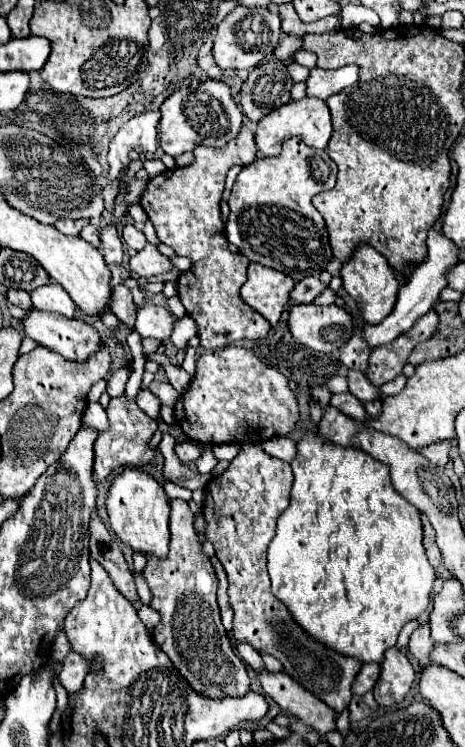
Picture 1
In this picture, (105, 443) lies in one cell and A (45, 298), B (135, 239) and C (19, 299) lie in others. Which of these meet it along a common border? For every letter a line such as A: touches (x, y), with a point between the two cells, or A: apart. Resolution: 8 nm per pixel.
A: apart
B: apart
C: apart

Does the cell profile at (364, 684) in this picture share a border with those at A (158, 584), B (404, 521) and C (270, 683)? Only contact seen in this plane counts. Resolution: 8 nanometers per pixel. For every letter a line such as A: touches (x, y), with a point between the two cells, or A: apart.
A: apart
B: touches (371, 662)
C: apart

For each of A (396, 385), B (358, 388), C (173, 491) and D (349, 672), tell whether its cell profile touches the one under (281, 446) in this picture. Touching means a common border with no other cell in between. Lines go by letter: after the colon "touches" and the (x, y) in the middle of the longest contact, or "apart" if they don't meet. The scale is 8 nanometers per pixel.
A: apart
B: apart
C: apart
D: touches (273, 455)

